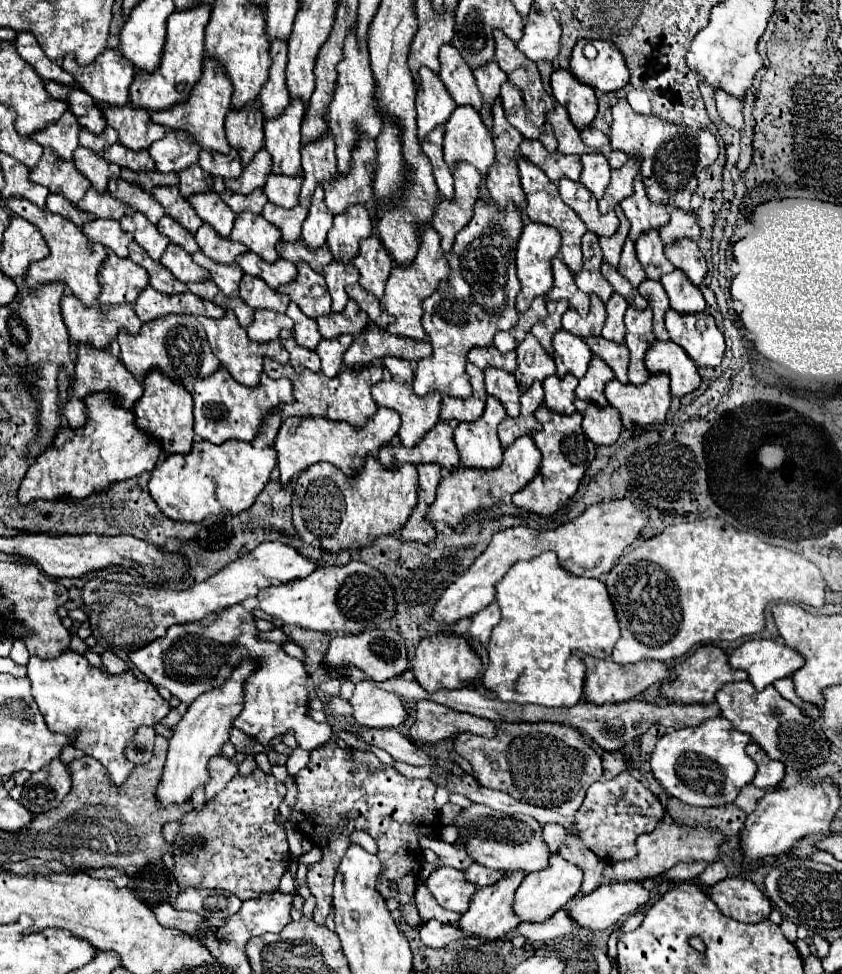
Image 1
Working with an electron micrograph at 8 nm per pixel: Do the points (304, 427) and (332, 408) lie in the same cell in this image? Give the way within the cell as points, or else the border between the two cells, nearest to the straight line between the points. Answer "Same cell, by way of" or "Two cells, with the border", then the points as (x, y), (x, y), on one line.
Two cells, with the border (282, 419), (290, 417), (325, 417), (328, 418), (328, 421), (345, 421), (358, 428), (359, 426), (366, 425), (374, 417), (378, 407)

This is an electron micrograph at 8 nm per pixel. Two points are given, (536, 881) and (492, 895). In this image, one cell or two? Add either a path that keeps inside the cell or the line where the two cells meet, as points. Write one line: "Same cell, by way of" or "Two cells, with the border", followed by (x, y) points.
Two cells, with the border (521, 922), (513, 910), (513, 904), (515, 892), (525, 879), (526, 873)

